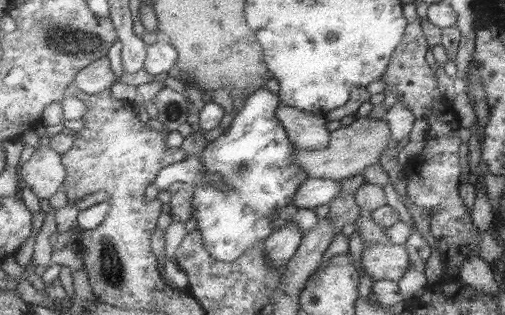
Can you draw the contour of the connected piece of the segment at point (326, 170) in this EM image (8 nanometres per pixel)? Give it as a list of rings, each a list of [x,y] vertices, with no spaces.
[[[371,117],[356,118],[353,123],[346,127],[340,127],[331,132],[331,143],[323,150],[310,151],[297,148],[294,160],[300,165],[311,178],[330,178],[331,180],[345,180],[355,175],[360,175],[366,168],[379,162],[379,156],[383,150],[389,150],[391,145],[392,129],[388,121],[371,119]]]

